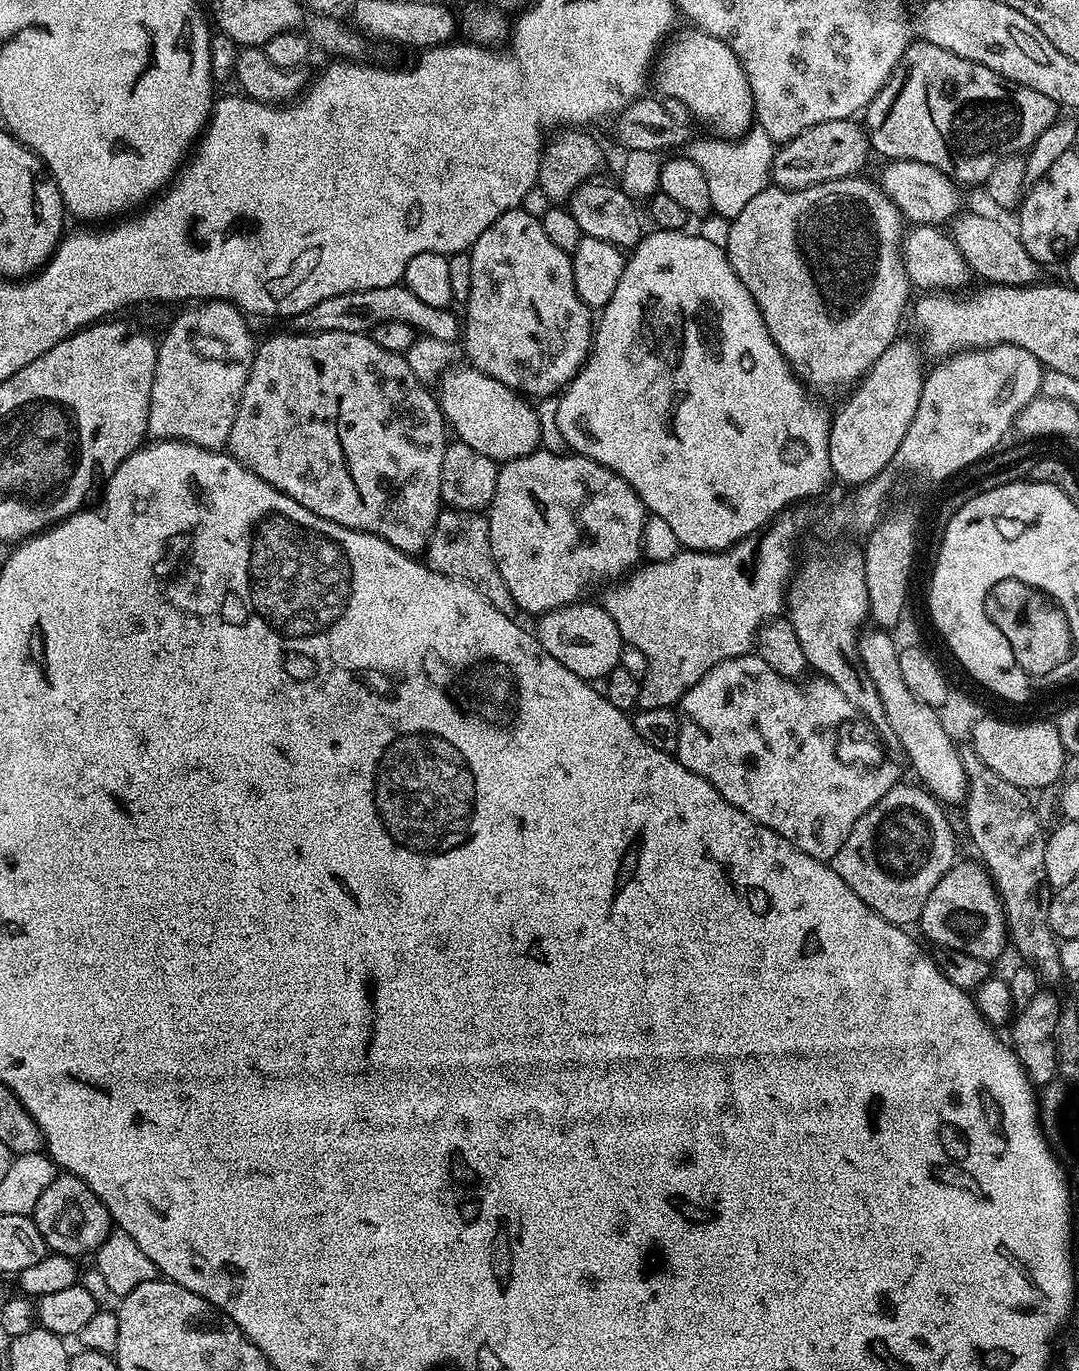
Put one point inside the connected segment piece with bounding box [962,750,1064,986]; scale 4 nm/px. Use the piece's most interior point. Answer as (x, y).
(1001, 820)

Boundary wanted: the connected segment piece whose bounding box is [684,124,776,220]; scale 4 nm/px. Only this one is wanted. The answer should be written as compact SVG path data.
M759 124L753 125L737 138L705 137L694 138L685 145L684 156L694 162L705 175L713 211L731 220L742 212L755 194L769 187L776 145Z

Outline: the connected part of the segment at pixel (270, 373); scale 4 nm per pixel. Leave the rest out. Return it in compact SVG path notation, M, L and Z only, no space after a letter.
M287 330L288 332L280 332L277 336L272 336L269 340L259 341L258 347L255 349L252 357L252 369L248 375L246 386L240 395L238 402L238 414L234 414L234 426L230 426L230 438L228 439L226 448L231 456L238 462L242 462L242 466L249 468L254 474L258 474L258 478L262 478L262 482L270 482L270 486L274 486L274 490L278 490L282 494L286 494L290 498L294 498L294 502L298 502L298 506L306 506L306 510L310 510L314 514L318 514L327 520L333 520L338 526L346 526L350 530L358 530L359 532L369 532L378 538L382 538L386 542L390 542L390 546L394 546L398 550L409 554L420 554L428 547L428 539L434 529L436 529L436 519L440 517L442 511L442 501L440 499L440 483L442 482L442 454L446 447L446 439L444 440L444 428L446 432L446 421L444 413L440 411L440 402L435 395L432 396L427 392L425 385L414 374L414 370L410 368L405 357L398 352L391 352L382 346L378 346L378 342L372 340L371 335L363 332L298 332L295 330Z

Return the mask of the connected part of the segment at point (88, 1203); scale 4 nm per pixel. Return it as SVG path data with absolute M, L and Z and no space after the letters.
M71 1174L53 1176L50 1186L46 1186L46 1190L42 1190L42 1198L36 1200L36 1209L32 1211L31 1217L35 1220L42 1238L53 1253L73 1258L80 1258L83 1252L95 1253L102 1241L108 1237L108 1233L113 1231L114 1228L112 1215L94 1194L94 1190L90 1190L90 1186L86 1186L86 1182L82 1178Z

